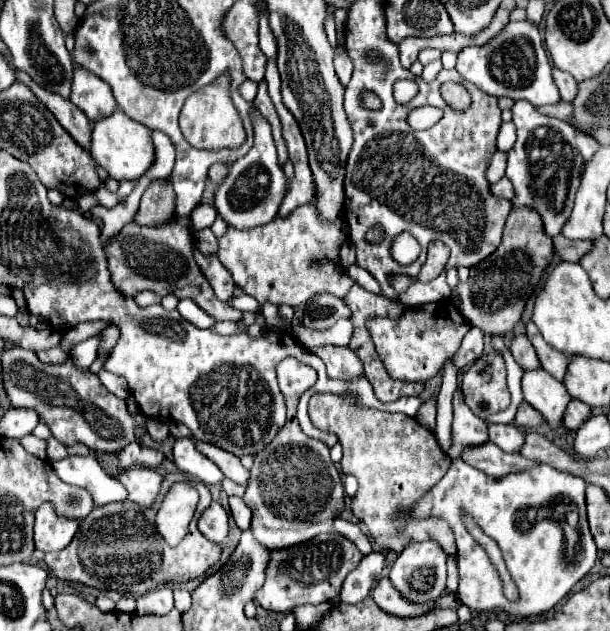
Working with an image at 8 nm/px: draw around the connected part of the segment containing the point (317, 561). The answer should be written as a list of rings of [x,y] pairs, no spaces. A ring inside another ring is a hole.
[[[339,537],[333,541],[307,541],[295,547],[285,547],[283,551],[271,551],[271,559],[267,563],[265,583],[255,593],[255,601],[271,613],[287,613],[297,605],[317,605],[323,601],[333,601],[341,593],[341,585],[349,571],[357,567],[361,561],[361,551],[353,541]]]

